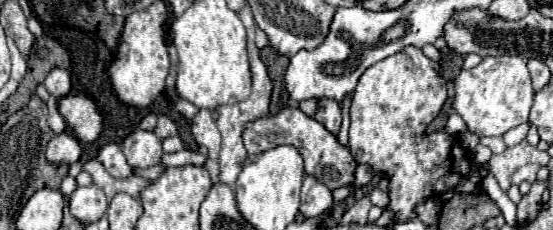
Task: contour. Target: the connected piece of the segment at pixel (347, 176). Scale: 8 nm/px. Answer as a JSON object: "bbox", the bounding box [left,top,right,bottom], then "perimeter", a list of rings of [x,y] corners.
{"bbox":[242,107,358,191],"perimeter":[[[286,107],[278,111],[276,115],[260,117],[260,119],[246,123],[242,139],[244,139],[244,147],[248,155],[260,155],[278,145],[294,145],[304,159],[306,173],[320,179],[332,191],[338,187],[350,187],[354,183],[354,171],[358,163],[350,155],[350,149],[340,145],[338,139],[322,123],[308,117],[298,107]]]}

